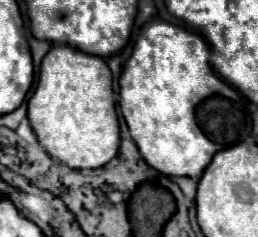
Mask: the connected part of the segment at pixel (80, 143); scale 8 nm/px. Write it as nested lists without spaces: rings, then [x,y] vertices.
[[[52,46],[40,66],[40,78],[32,98],[28,100],[28,120],[38,138],[52,158],[58,158],[70,168],[102,168],[108,164],[120,148],[120,122],[116,114],[112,72],[100,56],[90,56],[70,46]]]

